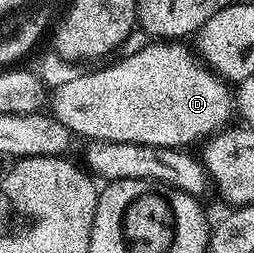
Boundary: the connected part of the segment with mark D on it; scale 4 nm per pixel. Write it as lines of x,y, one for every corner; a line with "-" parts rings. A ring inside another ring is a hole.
150,41
147,45
147,49
139,49
139,53
134,53
132,57
123,57
122,59
114,58
112,61
113,63
106,62
104,65
106,67
101,67
98,69
98,71
88,71
86,70
82,75
77,77
75,81
67,81
67,85
63,85
62,87
56,88
52,92
51,95
51,107
53,103
53,108
51,108
52,114
63,124
67,125
67,129
71,129
73,131
74,136
80,137
81,135
83,138
85,138
85,141
96,141
99,143
134,143
135,145
147,145
148,147
175,147
178,149
189,149
192,148
192,143
197,143
200,141
200,139
203,139
202,141
208,140
210,137
213,137
218,134
222,129
228,128
230,126
229,118
232,117
232,115
235,115
235,95
234,92
231,90
230,84
226,82
226,80
222,79
220,75
217,74
216,71
213,70
212,67
209,66
208,63
205,62
205,60
201,57
200,54
192,46
188,47
188,42
185,41

